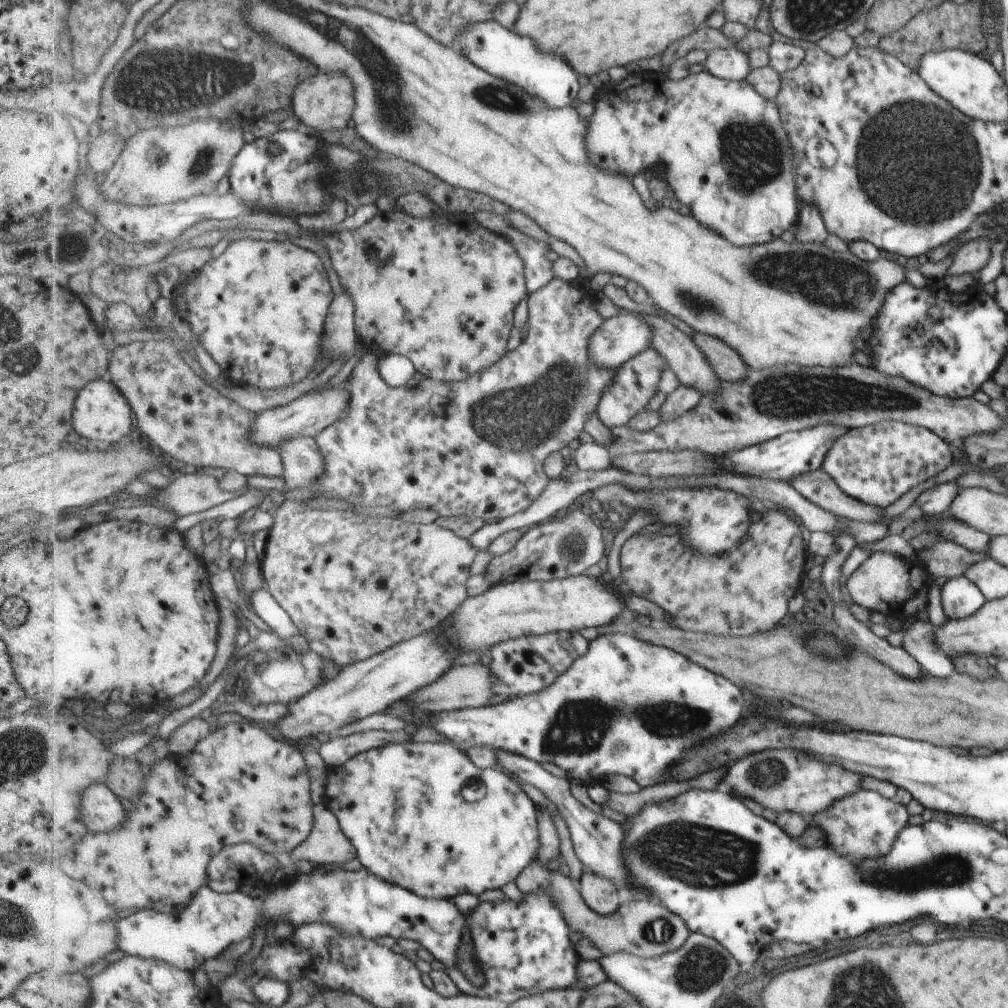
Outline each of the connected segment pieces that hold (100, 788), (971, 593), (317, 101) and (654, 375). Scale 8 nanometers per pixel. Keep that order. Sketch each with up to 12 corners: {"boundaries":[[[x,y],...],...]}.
{"boundaries":[[[105,783],[82,793],[82,814],[93,832],[111,832],[128,819]],[[965,576],[941,581],[947,619],[960,619],[986,600]],[[319,72],[297,85],[291,113],[305,130],[343,130],[353,84]],[[655,347],[618,367],[597,414],[626,425],[657,394],[667,359]]]}

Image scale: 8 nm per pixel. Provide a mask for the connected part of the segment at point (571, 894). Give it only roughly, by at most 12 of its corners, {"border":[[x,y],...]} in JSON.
{"border":[[535,862],[521,892],[549,886],[573,931],[603,954],[655,958],[692,930],[649,897],[598,915],[561,872]]}

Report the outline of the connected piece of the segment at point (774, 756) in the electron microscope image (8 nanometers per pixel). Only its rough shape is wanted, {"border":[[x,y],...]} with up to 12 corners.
{"border":[[797,750],[733,762],[741,798],[803,818],[861,790],[861,774]]}

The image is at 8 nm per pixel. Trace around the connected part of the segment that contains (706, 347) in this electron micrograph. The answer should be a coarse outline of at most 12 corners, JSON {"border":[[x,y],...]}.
{"border":[[693,331],[717,379],[735,382],[747,364],[713,335]]}

